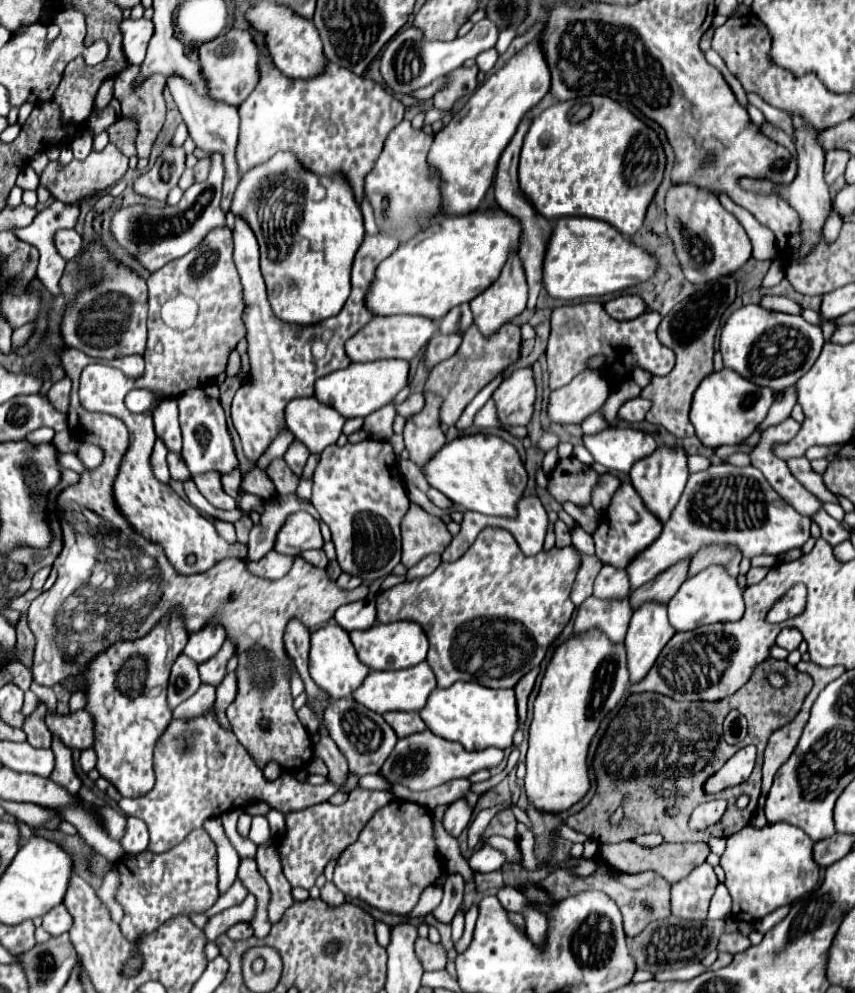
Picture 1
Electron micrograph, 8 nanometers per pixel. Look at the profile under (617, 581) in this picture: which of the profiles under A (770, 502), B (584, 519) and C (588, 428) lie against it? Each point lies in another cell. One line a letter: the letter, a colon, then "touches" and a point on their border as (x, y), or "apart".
A: touches (629, 579)
B: apart
C: apart

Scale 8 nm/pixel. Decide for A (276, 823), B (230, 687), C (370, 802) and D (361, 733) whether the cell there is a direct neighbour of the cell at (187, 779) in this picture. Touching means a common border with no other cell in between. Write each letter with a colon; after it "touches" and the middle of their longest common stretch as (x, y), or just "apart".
A: touches (278, 810)
B: touches (219, 723)
C: touches (307, 808)
D: touches (354, 772)

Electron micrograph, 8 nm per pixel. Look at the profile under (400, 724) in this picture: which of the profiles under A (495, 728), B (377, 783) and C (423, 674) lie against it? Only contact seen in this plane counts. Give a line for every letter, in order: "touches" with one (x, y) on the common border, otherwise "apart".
A: touches (423, 720)
B: apart
C: touches (401, 710)

